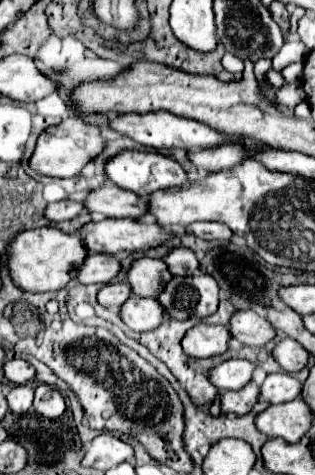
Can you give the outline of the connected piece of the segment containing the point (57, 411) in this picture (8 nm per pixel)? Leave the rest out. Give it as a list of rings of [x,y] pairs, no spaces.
[[[40,384],[36,386],[36,396],[34,396],[34,410],[50,420],[60,418],[66,412],[66,402],[64,396],[48,384]]]

